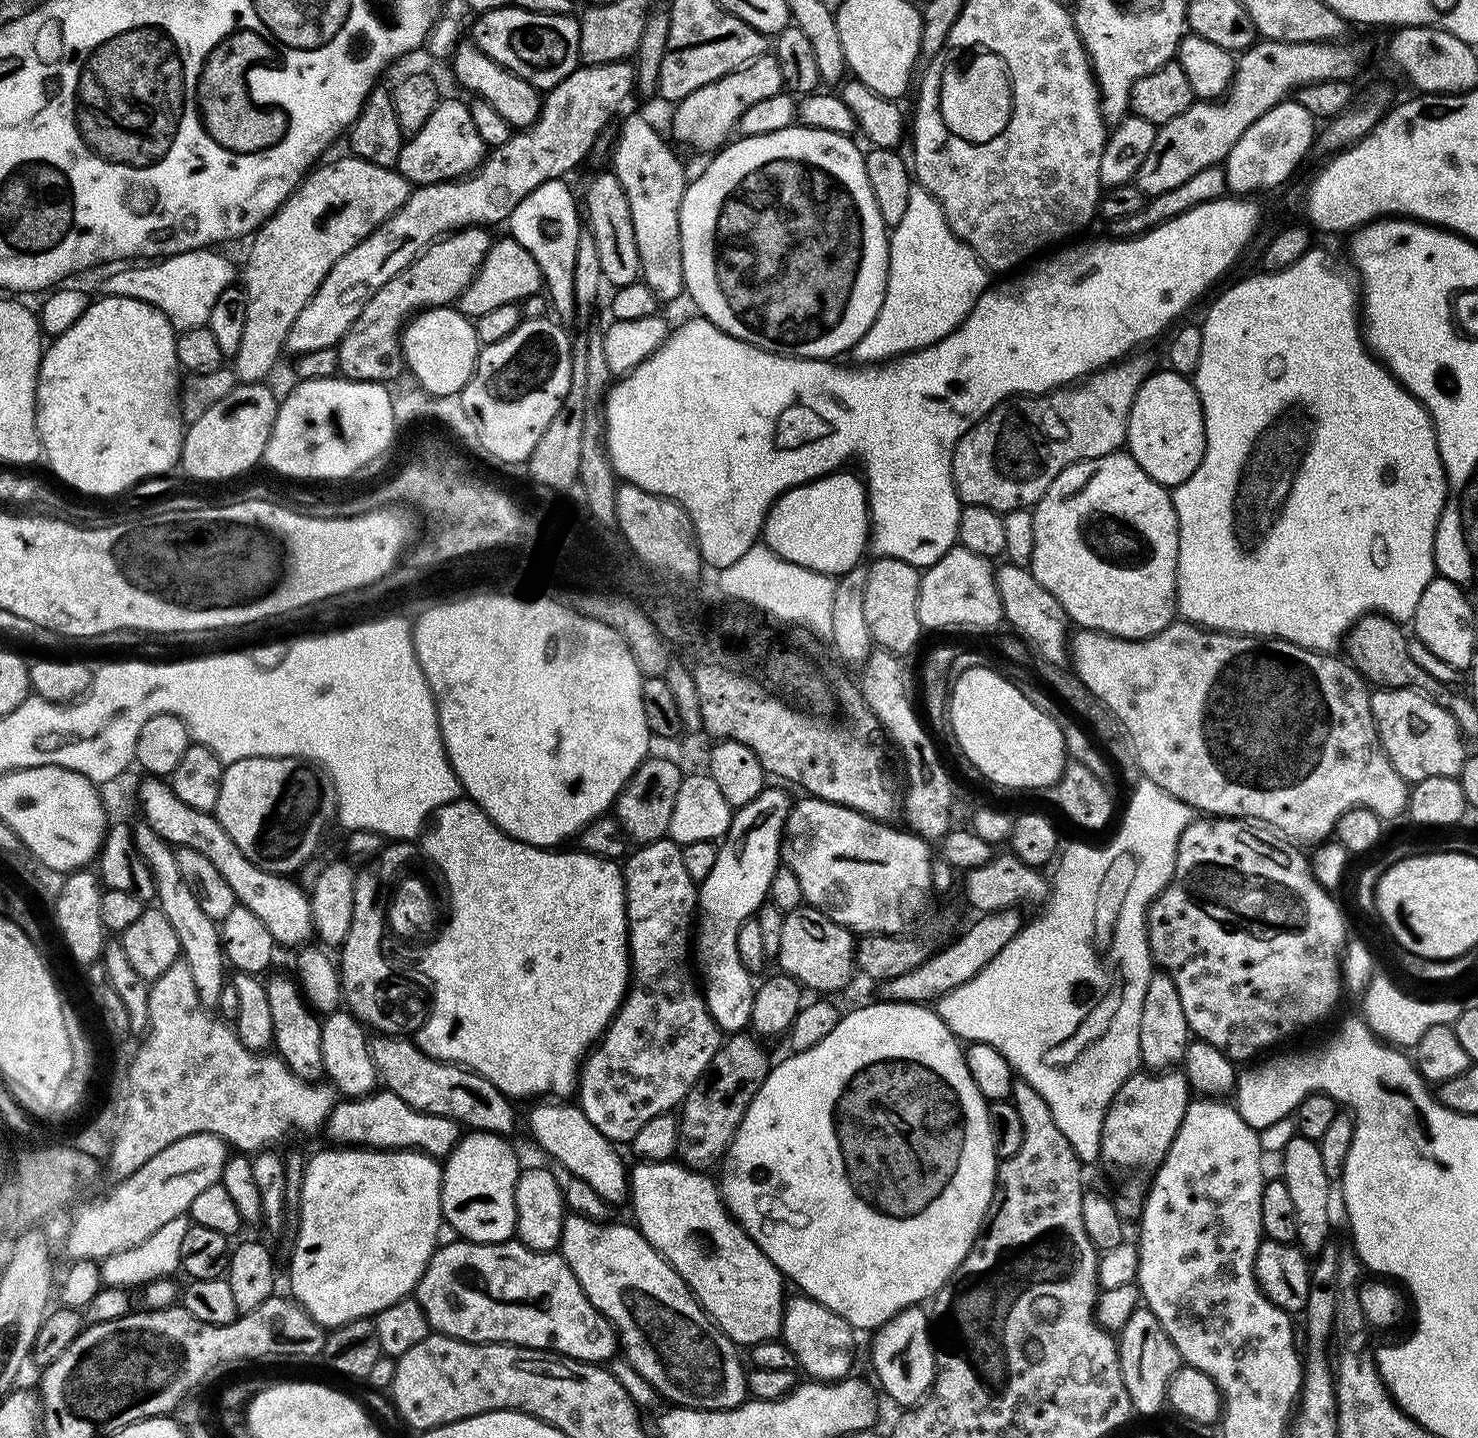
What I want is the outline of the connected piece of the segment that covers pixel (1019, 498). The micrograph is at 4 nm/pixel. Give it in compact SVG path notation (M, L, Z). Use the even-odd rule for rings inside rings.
M1144 354L1126 356L1123 360L1118 360L1116 363L1108 365L1106 368L1101 368L1100 371L1092 373L1091 376L1079 381L1075 386L1055 388L1053 392L1041 392L1038 396L1011 396L1009 400L1002 401L994 410L987 412L986 415L957 442L956 449L952 452L952 483L954 485L955 495L959 497L964 504L986 506L990 510L1001 514L1016 509L1031 509L1046 494L1046 490L1050 490L1050 482L1054 482L1054 478L1058 478L1058 474L1062 474L1064 468L1068 468L1071 464L1077 464L1083 460L1102 458L1111 452L1121 451L1121 449L1125 447L1128 438L1128 423L1130 422L1130 410L1134 406L1134 398L1138 394L1138 390L1142 386L1144 379L1151 376L1154 371L1151 358L1140 355Z

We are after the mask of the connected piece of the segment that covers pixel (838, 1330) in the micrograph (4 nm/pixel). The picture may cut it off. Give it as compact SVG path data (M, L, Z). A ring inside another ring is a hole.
M796 1294L784 1306L782 1340L796 1356L797 1365L809 1372L816 1382L843 1380L852 1368L852 1335L854 1329L841 1316L813 1300L811 1296Z

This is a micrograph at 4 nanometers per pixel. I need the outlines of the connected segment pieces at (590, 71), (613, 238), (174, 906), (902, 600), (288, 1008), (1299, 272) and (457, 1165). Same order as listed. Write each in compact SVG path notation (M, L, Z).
M619 60L613 64L589 64L587 66L578 66L569 76L562 78L562 82L558 82L558 86L547 89L546 95L543 97L540 105L540 117L536 119L532 125L526 129L517 131L501 148L491 149L485 155L484 161L480 163L480 167L469 172L467 176L462 176L454 180L443 180L440 184L422 184L413 187L408 193L408 201L404 203L395 214L388 217L386 222L382 222L372 231L368 237L362 242L358 242L358 246L354 246L354 250L350 250L346 254L342 254L342 258L338 258L338 262L334 262L334 266L326 274L326 278L322 278L322 282L318 286L318 290L314 290L314 294L310 298L310 302L306 302L306 306L302 306L302 314L298 314L298 318L294 318L294 326L290 326L290 334L284 343L285 349L292 354L309 352L310 350L322 350L323 348L336 348L341 338L350 330L350 326L354 326L354 322L358 318L358 314L362 314L362 306L366 306L368 299L377 292L382 286L386 286L386 282L390 282L390 278L394 278L394 274L398 274L402 270L406 270L406 266L410 266L410 262L414 262L421 252L432 244L434 240L439 240L441 236L447 236L449 232L458 228L468 228L471 226L493 226L492 224L503 225L507 221L508 216L514 210L514 206L518 206L518 202L522 202L522 198L526 198L526 194L530 194L538 186L542 186L542 182L550 182L551 180L559 180L567 177L567 172L572 172L588 155L593 155L596 140L600 136L605 135L608 123L612 120L612 115L619 110L624 104L624 99L628 95L633 95L636 86L636 70L628 60Z
M605 170L596 176L582 192L582 212L586 217L587 231L594 234L594 246L598 246L598 258L602 261L602 274L613 289L621 288L641 279L640 259L638 258L638 242L634 242L634 218L630 218L630 202L626 202L626 190L622 190L622 182L618 182L615 172Z
M140 822L132 828L132 837L136 843L138 854L147 862L154 878L156 894L155 903L162 914L166 914L170 926L174 926L174 934L178 934L183 963L188 965L190 978L196 987L196 993L205 1008L215 1009L220 995L226 988L226 980L220 977L220 971L226 968L224 945L220 943L220 929L217 921L211 920L198 906L198 896L192 887L182 878L182 870L178 870L176 848L162 839L150 825Z
M880 556L868 568L868 581L864 591L864 617L870 626L873 641L881 649L905 654L920 640L922 629L918 622L918 590L921 569L905 560Z
M291 975L272 976L264 984L264 993L266 1002L270 1004L270 1019L274 1022L272 1044L275 1055L279 1056L298 1078L309 1082L319 1081L324 1076L321 1021L317 1013L305 1003L297 981Z
M1313 246L1313 247L1311 247L1311 248L1309 248L1309 250L1308 250L1308 252L1307 252L1307 253L1306 253L1306 254L1302 254L1302 258L1298 258L1298 262L1294 262L1294 266L1286 266L1286 270L1278 270L1278 271L1277 271L1277 272L1264 272L1264 273L1263 273L1263 274L1259 274L1259 275L1260 275L1260 276L1248 276L1248 277L1246 277L1246 278L1245 278L1245 280L1240 280L1240 281L1238 281L1238 282L1237 282L1237 284L1232 284L1232 285L1230 285L1230 286L1229 286L1229 288L1228 288L1228 289L1226 289L1226 290L1225 290L1225 292L1224 292L1224 293L1222 293L1222 294L1221 294L1221 296L1220 296L1220 297L1218 297L1218 298L1217 298L1217 300L1216 300L1216 301L1214 301L1214 302L1213 302L1213 304L1212 304L1212 305L1210 305L1210 306L1209 306L1209 308L1208 308L1208 313L1206 313L1206 314L1205 314L1205 316L1204 316L1204 320L1203 320L1203 319L1202 319L1202 358L1198 358L1198 370L1197 370L1197 371L1196 371L1196 374L1195 374L1195 377L1194 377L1194 383L1195 383L1195 385L1196 385L1196 392L1197 392L1197 393L1198 393L1198 394L1199 394L1199 396L1200 396L1200 401L1201 401L1201 402L1202 402L1202 410L1203 410L1203 411L1204 411L1204 433L1205 433L1205 434L1206 434L1206 450L1205 450L1205 451L1204 451L1204 457L1203 457L1203 458L1202 458L1202 462L1198 462L1198 470L1194 470L1194 474L1190 474L1190 478L1186 478L1186 482L1182 482L1182 483L1181 483L1181 484L1179 484L1179 486L1178 486L1178 487L1177 487L1177 488L1174 488L1174 489L1171 489L1171 493L1172 493L1172 501L1173 501L1173 502L1174 502L1174 510L1175 510L1175 511L1176 511L1176 513L1177 513L1177 514L1178 514L1178 570L1177 570L1177 571L1176 571L1176 606L1177 606L1177 609L1178 609L1178 612L1179 612L1179 615L1180 615L1180 616L1181 616L1181 617L1183 617L1183 619L1184 619L1184 620L1185 620L1185 621L1187 621L1187 623L1190 623L1190 624L1199 624L1199 625L1200 625L1200 627L1201 627L1201 628L1211 628L1211 629L1212 629L1212 631L1213 631L1213 632L1230 632L1230 633L1233 633L1233 634L1235 634L1235 635L1238 635L1238 636L1259 636L1259 637L1261 637L1261 638L1271 638L1271 639L1274 639L1274 640L1285 640L1285 641L1286 641L1286 642L1294 642L1294 643L1295 643L1295 644L1297 644L1297 645L1298 645L1298 646L1302 646L1302 647L1303 647L1303 648L1310 648L1310 649L1312 649L1312 651L1314 651L1314 652L1323 652L1323 653L1325 653L1325 654L1332 654L1332 653L1335 653L1335 652L1336 652L1336 651L1337 651L1337 649L1336 649L1336 647L1338 647L1338 646L1339 646L1339 644L1340 644L1340 647L1341 647L1341 644L1342 644L1342 641L1343 641L1343 640L1344 640L1344 639L1345 639L1345 637L1347 637L1347 634L1348 634L1348 631L1350 631L1350 630L1351 630L1351 629L1352 629L1352 628L1353 628L1353 627L1354 627L1354 626L1355 626L1355 625L1356 625L1356 621L1357 621L1357 620L1361 620L1361 619L1362 619L1362 617L1364 617L1364 616L1366 616L1366 615L1369 615L1369 614L1379 614L1379 615L1382 615L1382 616L1388 616L1388 617L1390 617L1390 618L1391 618L1391 619L1392 619L1392 620L1394 620L1394 621L1397 621L1397 622L1408 622L1408 621L1411 621L1411 618L1412 618L1412 615L1414 615L1414 613L1416 613L1416 611L1417 611L1417 610L1418 610L1418 598L1422 598L1422 590L1426 590L1426 586L1427 586L1427 585L1428 585L1428 584L1429 584L1429 582L1431 582L1431 580L1433 580L1433 579L1434 579L1434 577L1435 577L1435 576L1436 576L1436 567L1435 567L1435 566L1434 566L1434 530L1435 530L1435 529L1436 529L1436 527L1437 527L1437 526L1438 526L1438 518L1439 518L1439 517L1440 517L1440 515L1441 515L1441 514L1442 514L1442 510L1443 510L1443 509L1444 509L1444 505L1445 505L1445 504L1447 504L1447 503L1449 503L1449 500L1450 500L1450 496L1448 496L1448 495L1450 495L1450 489L1449 489L1449 487L1448 487L1448 478L1447 478L1447 475L1446 475L1446 473L1445 473L1445 470L1444 470L1444 467L1443 467L1443 466L1442 466L1442 458L1441 458L1441 457L1440 457L1440 455L1439 455L1439 454L1438 454L1438 442L1437 442L1437 441L1436 441L1436 439L1435 439L1435 438L1434 438L1434 429L1433 429L1433 427L1432 427L1432 415L1430 415L1430 413L1429 413L1429 412L1428 412L1428 409L1427 409L1427 408L1425 408L1425 407L1424 407L1424 405L1423 405L1423 404L1421 404L1421 403L1420 403L1420 401L1419 401L1419 400L1416 400L1416 399L1415 399L1415 398L1413 398L1413 396L1411 396L1411 395L1410 395L1410 394L1409 394L1409 393L1408 393L1408 391L1406 391L1406 390L1405 390L1405 389L1404 389L1404 388L1403 388L1403 387L1402 387L1402 385L1401 385L1401 384L1400 384L1400 383L1399 383L1399 382L1398 382L1398 381L1396 381L1396 379L1395 379L1395 378L1394 378L1394 377L1392 377L1392 374L1391 374L1391 372L1389 372L1389 371L1388 371L1388 369L1387 369L1387 368L1385 368L1385 367L1384 367L1384 365L1383 365L1383 364L1381 364L1381 363L1380 363L1380 361L1379 361L1379 360L1377 360L1377 359L1376 359L1376 357L1375 357L1375 355L1373 355L1373 353L1372 353L1372 352L1371 352L1371 351L1370 351L1370 349L1369 349L1369 347L1368 347L1368 345L1367 345L1367 343L1366 343L1366 341L1365 341L1365 339L1364 339L1364 337L1363 337L1363 335L1362 335L1362 324L1361 324L1361 320L1362 320L1362 316L1361 316L1361 313L1360 313L1360 312L1359 312L1359 311L1358 311L1358 292L1357 292L1357 289L1356 289L1356 292L1355 292L1355 290L1354 290L1354 289L1352 289L1352 284L1351 284L1351 282L1350 282L1350 281L1348 281L1348 280L1347 280L1347 278L1346 278L1346 277L1344 277L1344 276L1343 276L1343 274L1342 274L1342 273L1340 273L1340 272L1339 272L1339 270L1338 270L1338 269L1336 269L1336 268L1335 268L1335 266L1334 266L1334 265L1332 265L1332 260L1331 260L1331 258L1330 258L1330 257L1328 257L1328 256L1327 256L1327 254L1326 254L1326 253L1324 253L1324 252L1323 252L1323 250L1322 250L1322 249L1320 249L1320 248L1319 248L1319 246Z
M469 1131L442 1164L440 1210L445 1221L457 1228L460 1238L475 1244L507 1244L516 1234L514 1190L522 1171L516 1152L503 1135Z

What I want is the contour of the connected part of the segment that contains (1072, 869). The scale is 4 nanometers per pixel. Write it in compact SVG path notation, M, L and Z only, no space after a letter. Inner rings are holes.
M1141 779L1133 788L1136 789L1133 790L1132 797L1128 800L1128 809L1125 810L1124 817L1120 820L1120 829L1113 834L1112 841L1105 848L1091 848L1088 844L1072 844L1068 849L1064 848L1055 861L1057 864L1056 873L1052 876L1052 897L1049 898L1044 913L1037 920L1030 921L1029 924L1027 921L1021 927L1020 933L973 980L968 980L962 986L955 988L953 992L948 993L939 1001L940 1008L938 1007L939 1015L944 1017L948 1027L957 1037L964 1038L968 1032L967 1039L969 1041L994 1046L1008 1059L1013 1073L1023 1083L1034 1086L1034 1090L1038 1090L1038 1094L1042 1094L1042 1098L1046 1098L1046 1102L1050 1106L1050 1114L1054 1118L1058 1130L1062 1130L1062 1134L1066 1134L1070 1146L1076 1151L1076 1156L1081 1162L1100 1160L1100 1131L1104 1114L1108 1111L1108 1105L1112 1103L1112 1095L1120 1089L1122 1082L1133 1075L1134 1069L1140 1064L1142 1002L1148 979L1154 971L1152 950L1148 946L1146 913L1152 901L1172 880L1172 871L1176 868L1176 847L1182 834L1194 819L1193 809L1183 804L1178 798L1171 796L1166 790L1159 788L1158 785Z

